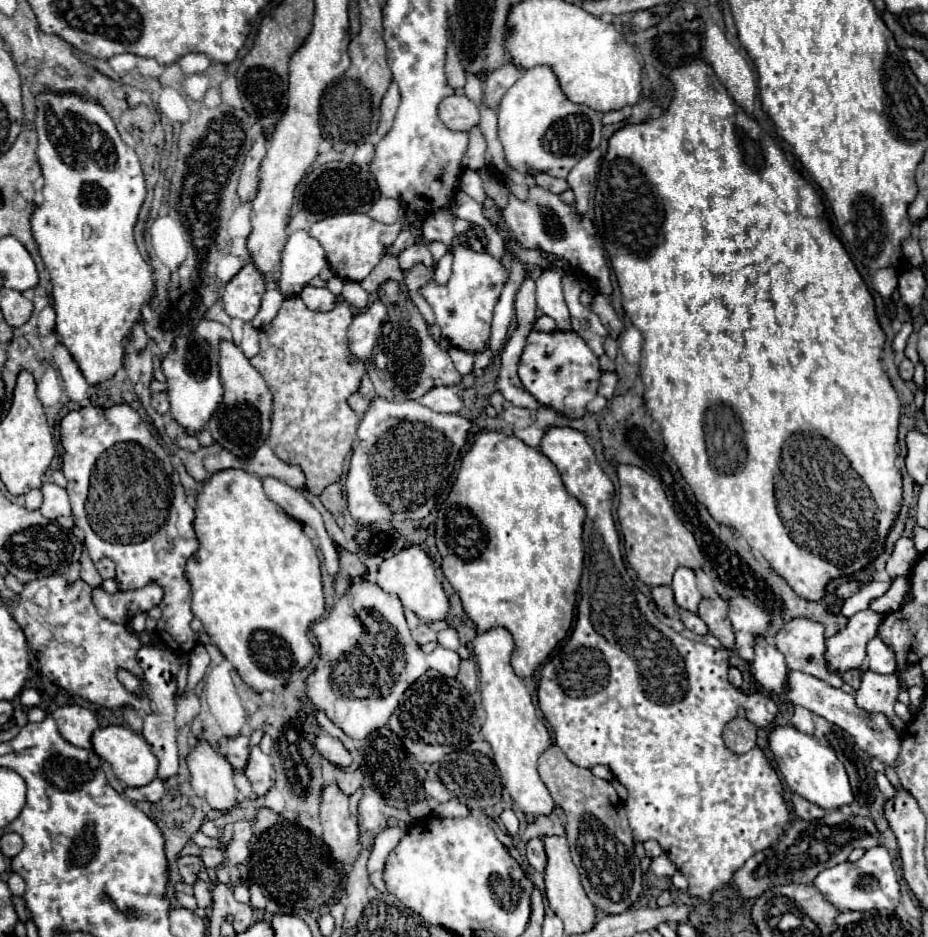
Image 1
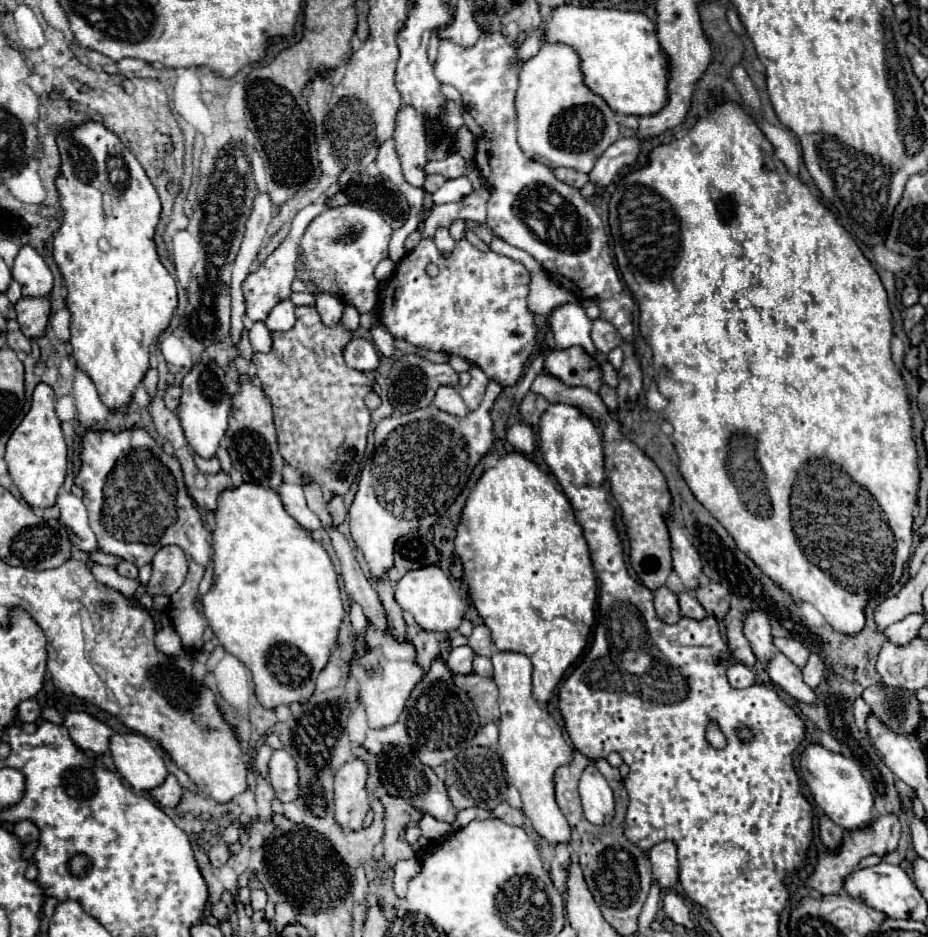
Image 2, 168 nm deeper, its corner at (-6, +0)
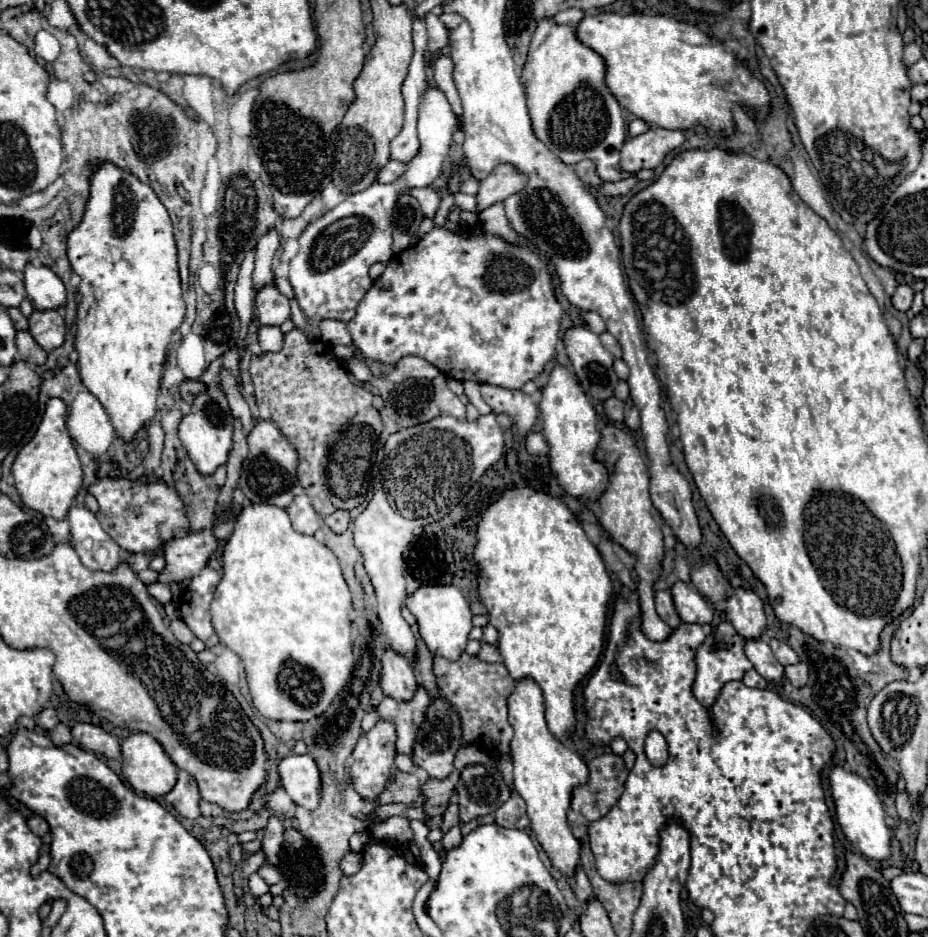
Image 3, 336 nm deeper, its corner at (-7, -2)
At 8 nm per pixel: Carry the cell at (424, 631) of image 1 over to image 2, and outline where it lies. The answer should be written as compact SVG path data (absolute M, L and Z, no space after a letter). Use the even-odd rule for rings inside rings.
M421 630L419 634L411 636L411 644L415 646L415 664L419 668L423 668L423 672L427 674L437 650L439 650L439 636L435 632Z

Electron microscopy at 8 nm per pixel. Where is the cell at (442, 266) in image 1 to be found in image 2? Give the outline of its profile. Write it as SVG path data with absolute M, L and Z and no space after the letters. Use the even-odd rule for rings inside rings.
M439 228L437 232L435 232L435 244L437 244L437 248L439 250L443 250L443 252L451 252L453 250L453 246L455 246L455 240L451 238L451 234L449 234L449 228Z

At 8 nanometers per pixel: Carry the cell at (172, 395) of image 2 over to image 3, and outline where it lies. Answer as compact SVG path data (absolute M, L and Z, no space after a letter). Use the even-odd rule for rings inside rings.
M184 380L182 384L180 384L180 398L184 400L184 402L192 402L194 400L194 396L196 396L196 392L200 392L200 388L206 388L202 382L196 382L196 380Z

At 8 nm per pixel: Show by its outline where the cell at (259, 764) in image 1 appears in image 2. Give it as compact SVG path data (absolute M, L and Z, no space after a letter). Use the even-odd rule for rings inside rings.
M285 750L273 752L269 762L269 780L281 802L293 802L299 798L299 772L295 770L295 758Z

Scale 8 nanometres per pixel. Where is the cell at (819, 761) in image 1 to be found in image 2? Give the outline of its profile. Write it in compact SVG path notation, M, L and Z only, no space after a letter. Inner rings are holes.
M819 744L807 746L801 756L801 772L809 784L815 802L825 810L825 814L845 830L863 830L873 822L873 794L867 780L861 774L857 762L847 760L841 754L833 754Z

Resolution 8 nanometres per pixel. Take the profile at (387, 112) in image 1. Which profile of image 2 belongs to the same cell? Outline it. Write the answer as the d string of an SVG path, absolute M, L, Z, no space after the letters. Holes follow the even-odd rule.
M405 106L397 114L397 130L395 130L397 152L401 156L403 176L411 186L421 188L425 182L425 172L421 170L427 164L427 140L425 140L425 122L417 116L415 108Z

